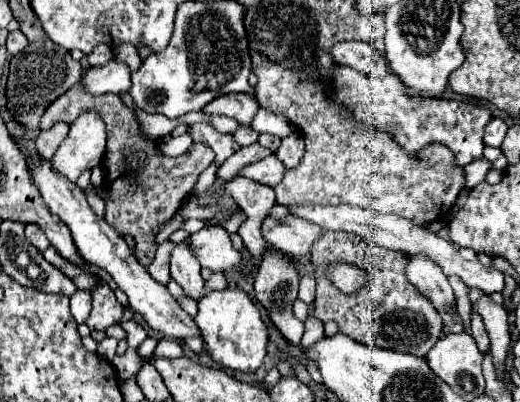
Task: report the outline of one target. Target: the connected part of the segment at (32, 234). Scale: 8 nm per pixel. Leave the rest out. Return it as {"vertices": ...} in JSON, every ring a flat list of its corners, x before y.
{"vertices":[[34,223,26,225,26,239,28,239,28,243,32,243,38,251,44,251,44,249,50,245,48,239,46,239,46,235,42,233,42,229,40,229,38,225,34,225]]}

